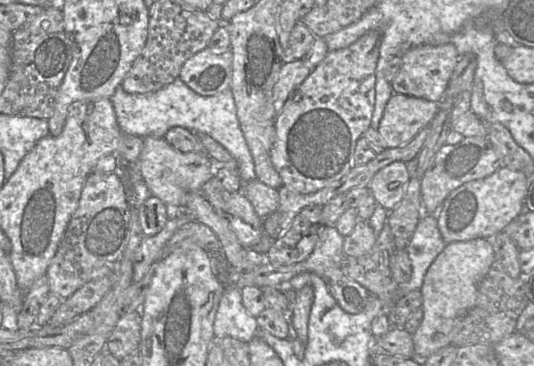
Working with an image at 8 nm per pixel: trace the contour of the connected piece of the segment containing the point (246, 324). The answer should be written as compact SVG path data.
M226 290L220 300L213 323L214 337L231 337L249 343L260 330L256 317L252 316L242 303L241 291Z

